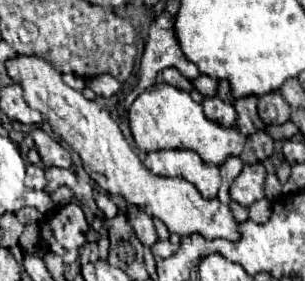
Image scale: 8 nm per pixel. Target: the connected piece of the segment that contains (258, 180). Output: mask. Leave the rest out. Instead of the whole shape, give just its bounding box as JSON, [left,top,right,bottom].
[229,163,267,207]

